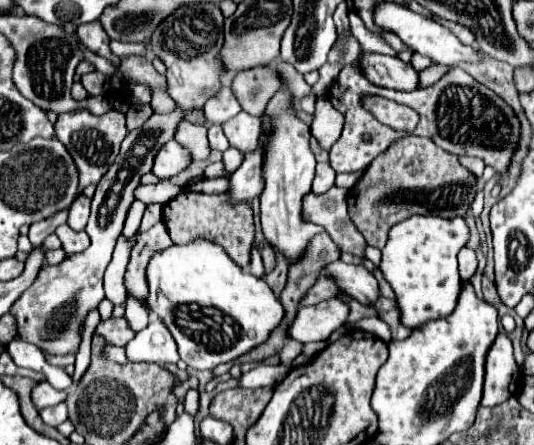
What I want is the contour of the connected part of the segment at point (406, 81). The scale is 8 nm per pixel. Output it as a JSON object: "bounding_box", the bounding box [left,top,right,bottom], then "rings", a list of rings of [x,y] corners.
{"bounding_box":[355,51,417,91],"rings":[[[361,51],[355,61],[367,81],[375,83],[377,87],[389,87],[399,91],[413,91],[417,87],[417,71],[409,63],[399,61],[397,57]]]}

